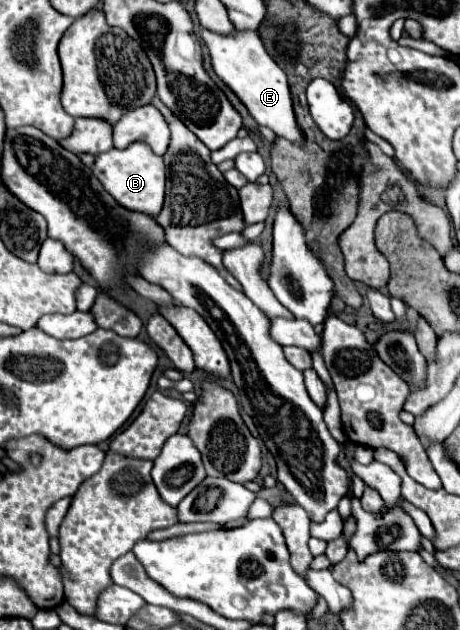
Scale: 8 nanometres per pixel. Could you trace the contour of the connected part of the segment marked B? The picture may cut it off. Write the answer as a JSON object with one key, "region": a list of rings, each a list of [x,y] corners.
{"region":[[[132,142],[128,148],[112,148],[108,152],[96,154],[92,172],[102,182],[106,192],[114,196],[116,202],[130,210],[142,210],[144,214],[156,216],[162,210],[164,186],[166,186],[166,166],[162,156],[154,154],[146,142]]]}

